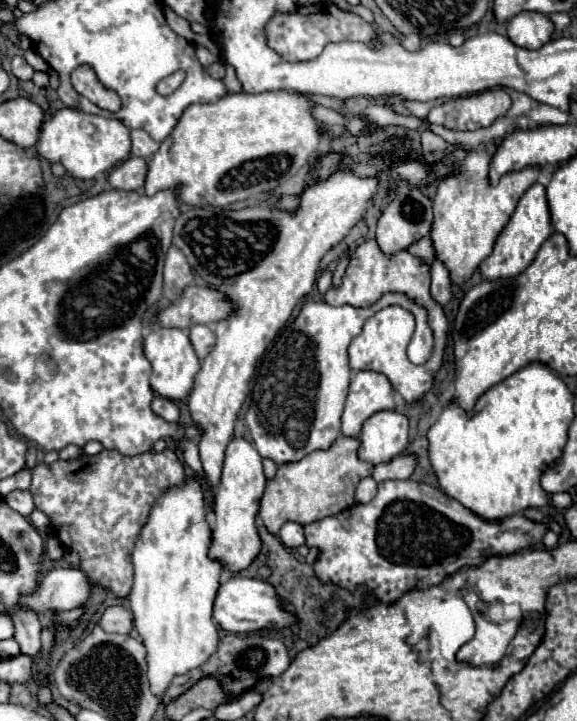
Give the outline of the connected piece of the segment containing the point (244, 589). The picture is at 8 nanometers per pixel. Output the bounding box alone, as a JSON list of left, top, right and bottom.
[214,576,296,634]

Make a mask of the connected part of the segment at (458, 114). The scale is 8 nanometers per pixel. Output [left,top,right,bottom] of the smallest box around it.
[428,88,510,130]

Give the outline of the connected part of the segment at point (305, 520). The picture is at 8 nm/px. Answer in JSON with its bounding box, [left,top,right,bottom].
[260,436,372,536]

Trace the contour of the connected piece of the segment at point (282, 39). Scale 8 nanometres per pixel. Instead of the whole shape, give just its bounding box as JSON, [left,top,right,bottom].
[268,2,376,62]

